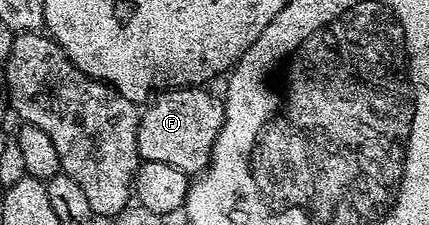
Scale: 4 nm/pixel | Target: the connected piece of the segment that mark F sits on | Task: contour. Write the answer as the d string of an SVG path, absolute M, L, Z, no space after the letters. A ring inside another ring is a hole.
M207 87L165 89L146 102L137 127L137 151L143 161L169 163L169 167L177 167L188 175L198 175L206 169L223 126L222 100L209 90Z

